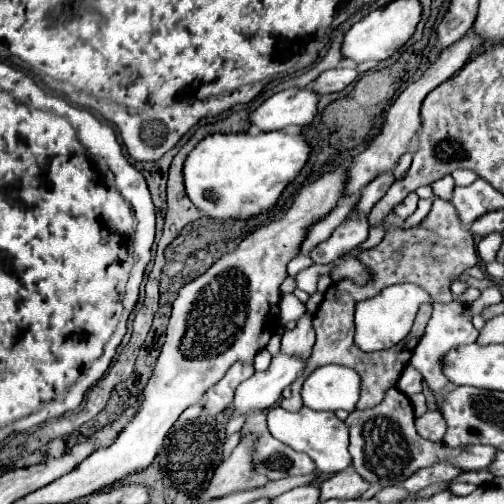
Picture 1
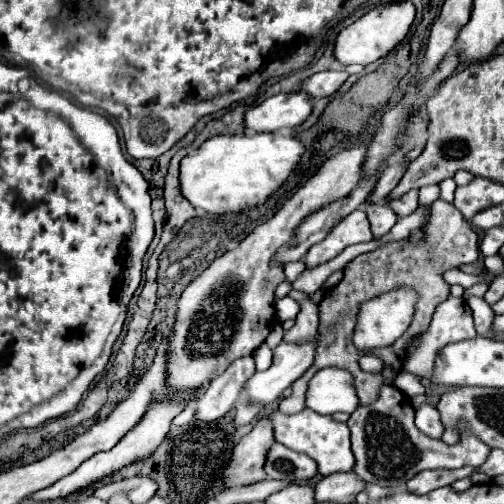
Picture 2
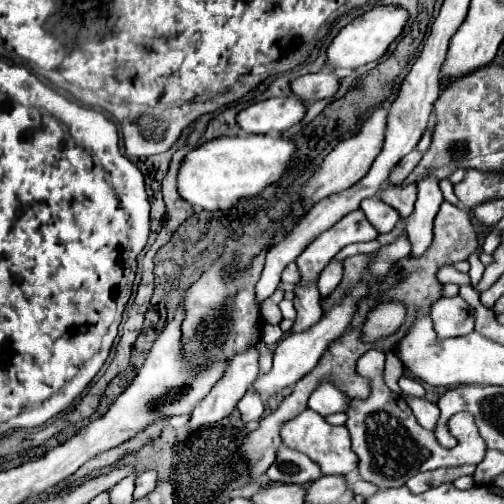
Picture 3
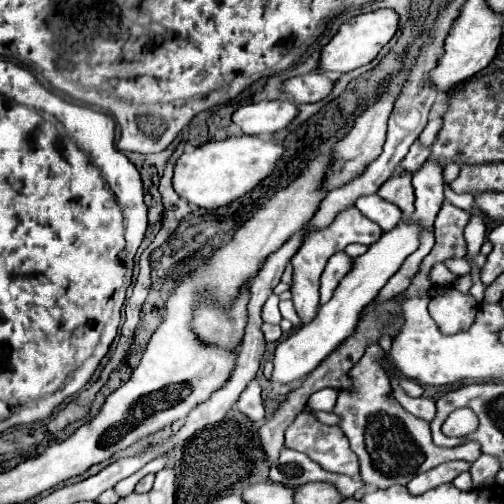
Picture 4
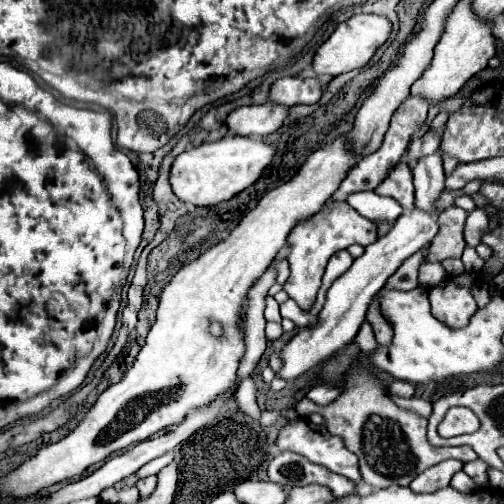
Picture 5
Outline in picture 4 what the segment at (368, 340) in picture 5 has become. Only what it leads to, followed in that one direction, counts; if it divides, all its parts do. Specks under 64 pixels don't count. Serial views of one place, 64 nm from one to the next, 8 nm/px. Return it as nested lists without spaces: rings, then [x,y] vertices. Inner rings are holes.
[[[378,344],[366,348],[366,354],[352,368],[352,392],[340,392],[334,412],[342,416],[338,424],[350,440],[352,450],[360,458],[360,474],[368,486],[388,488],[394,484],[406,486],[418,472],[428,472],[438,464],[452,460],[474,462],[480,458],[480,444],[466,442],[456,448],[440,448],[432,442],[428,422],[406,412],[390,394],[390,382],[384,368],[384,350]]]

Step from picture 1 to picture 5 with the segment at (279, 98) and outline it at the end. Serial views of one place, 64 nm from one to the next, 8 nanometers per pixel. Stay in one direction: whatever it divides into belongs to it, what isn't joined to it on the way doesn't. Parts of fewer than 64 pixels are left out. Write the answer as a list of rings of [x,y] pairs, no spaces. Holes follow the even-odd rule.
[[[266,102],[256,106],[240,106],[226,118],[230,130],[238,136],[268,136],[282,128],[288,118],[288,106]]]

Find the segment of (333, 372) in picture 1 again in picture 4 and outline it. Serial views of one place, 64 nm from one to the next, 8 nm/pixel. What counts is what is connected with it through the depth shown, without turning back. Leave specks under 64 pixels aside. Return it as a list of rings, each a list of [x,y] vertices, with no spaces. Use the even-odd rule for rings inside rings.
[[[318,390],[310,396],[308,406],[312,412],[332,412],[332,408],[336,406],[336,398],[338,390]]]

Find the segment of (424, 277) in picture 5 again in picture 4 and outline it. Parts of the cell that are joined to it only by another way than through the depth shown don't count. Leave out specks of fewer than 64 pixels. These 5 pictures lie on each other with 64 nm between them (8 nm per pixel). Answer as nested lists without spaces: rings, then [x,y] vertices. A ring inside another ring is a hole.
[[[436,264],[436,266],[432,268],[432,282],[434,282],[436,286],[448,286],[448,284],[454,284],[458,278],[460,278],[460,276],[452,274],[444,264]]]

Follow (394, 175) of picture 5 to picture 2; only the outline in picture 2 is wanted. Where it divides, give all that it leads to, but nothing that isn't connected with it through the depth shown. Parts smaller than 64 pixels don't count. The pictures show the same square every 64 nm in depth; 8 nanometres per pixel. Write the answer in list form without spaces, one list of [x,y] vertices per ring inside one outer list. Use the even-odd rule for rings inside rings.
[[[410,190],[408,194],[404,194],[400,200],[392,200],[388,202],[388,206],[402,218],[402,216],[408,216],[412,214],[416,208],[418,208],[418,200],[416,200],[418,192],[416,190]]]

